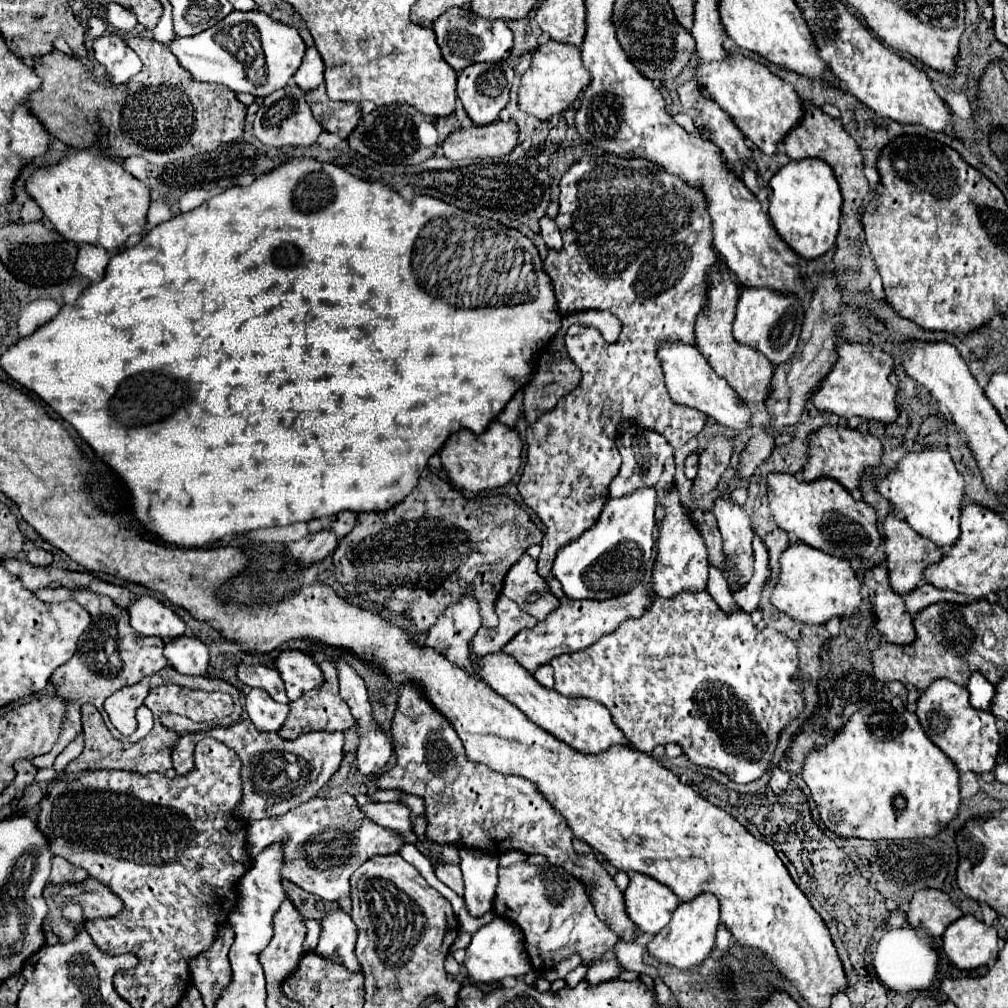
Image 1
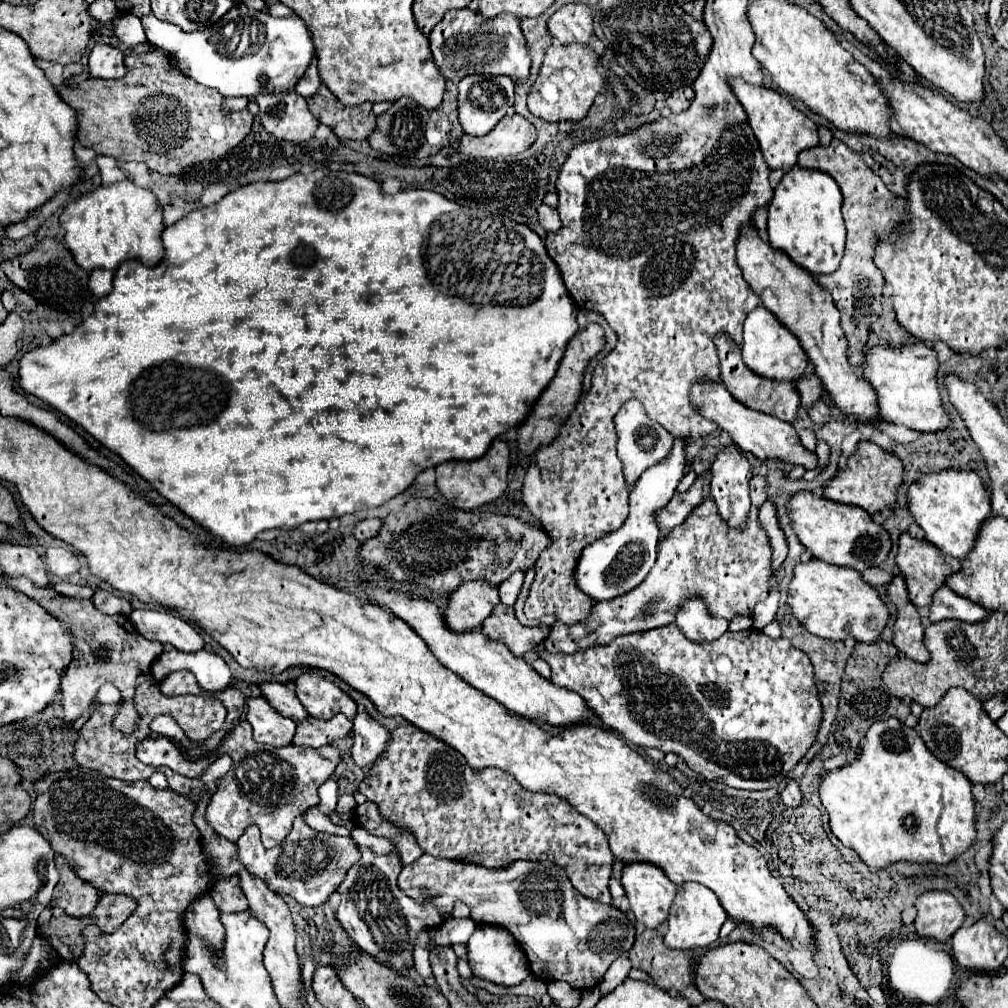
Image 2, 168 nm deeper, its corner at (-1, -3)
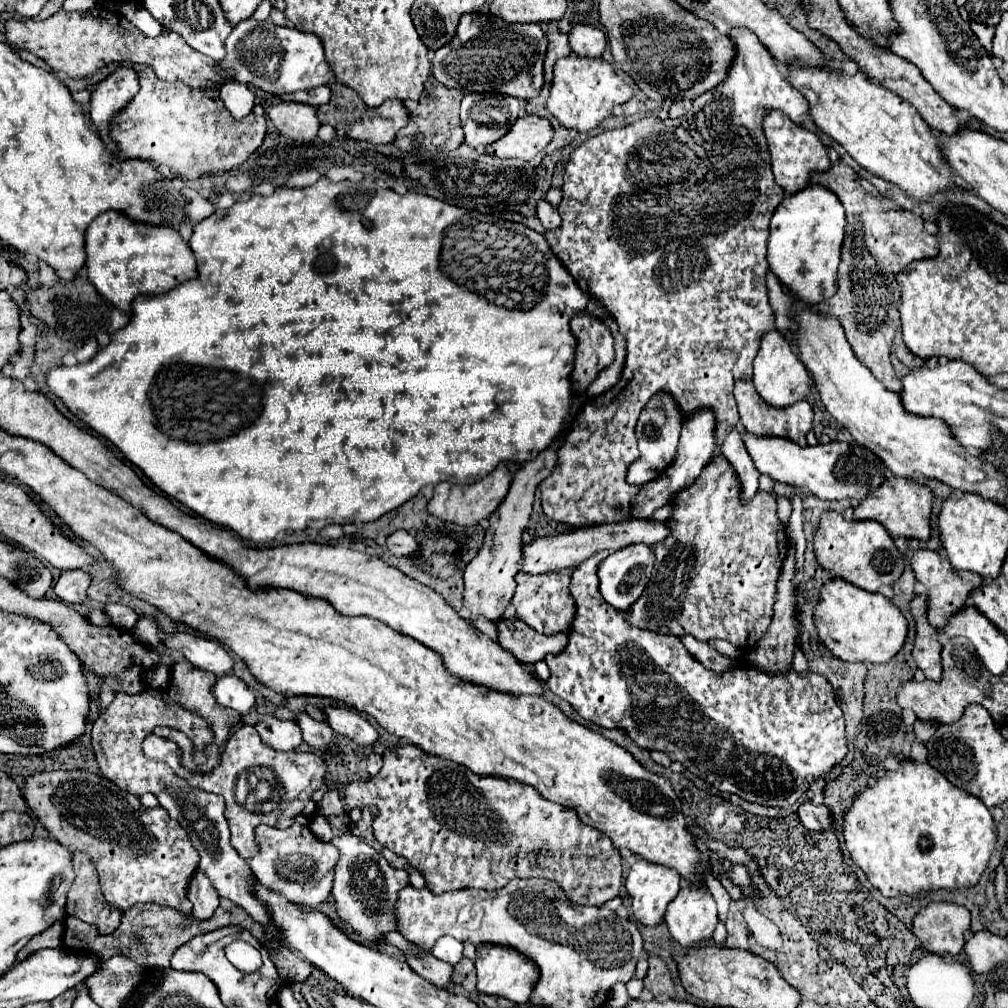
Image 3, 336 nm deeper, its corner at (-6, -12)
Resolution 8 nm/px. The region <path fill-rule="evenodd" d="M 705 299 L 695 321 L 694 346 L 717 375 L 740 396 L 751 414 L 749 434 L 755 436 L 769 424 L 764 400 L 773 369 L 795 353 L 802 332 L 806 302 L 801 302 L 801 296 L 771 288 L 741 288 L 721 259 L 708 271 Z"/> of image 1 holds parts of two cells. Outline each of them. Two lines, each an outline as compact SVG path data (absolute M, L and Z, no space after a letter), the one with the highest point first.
M719 259L716 265L710 267L706 277L706 302L695 321L694 346L717 375L740 396L743 405L751 414L748 422L749 434L755 436L761 428L769 424L769 414L764 406L764 400L768 394L774 367L767 358L758 353L758 350L738 342L733 336L734 307L736 307L740 289L738 281L734 279L734 275L723 260Z
M744 286L734 307L732 333L738 342L758 350L773 367L786 362L795 353L805 315L806 302L801 296L771 288Z

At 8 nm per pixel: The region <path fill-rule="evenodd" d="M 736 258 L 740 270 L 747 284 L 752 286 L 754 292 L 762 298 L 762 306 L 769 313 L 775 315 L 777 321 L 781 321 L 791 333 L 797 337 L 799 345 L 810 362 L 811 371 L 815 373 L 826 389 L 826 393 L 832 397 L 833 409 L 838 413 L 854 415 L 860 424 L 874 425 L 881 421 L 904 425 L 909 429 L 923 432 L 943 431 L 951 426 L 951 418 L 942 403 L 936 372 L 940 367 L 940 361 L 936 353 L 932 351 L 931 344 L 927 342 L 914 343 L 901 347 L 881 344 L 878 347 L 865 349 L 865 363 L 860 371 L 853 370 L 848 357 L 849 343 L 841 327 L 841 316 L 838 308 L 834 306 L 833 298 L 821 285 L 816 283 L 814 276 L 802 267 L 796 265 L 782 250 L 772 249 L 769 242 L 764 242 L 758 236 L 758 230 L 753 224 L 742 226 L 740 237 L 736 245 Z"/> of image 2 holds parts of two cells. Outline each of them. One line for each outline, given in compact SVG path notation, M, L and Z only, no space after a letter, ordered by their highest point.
M753 224L742 226L736 245L736 258L744 280L762 298L762 306L797 337L808 357L811 371L832 397L833 409L837 411L838 408L840 414L843 412L854 415L860 424L874 425L881 422L874 386L851 366L847 352L849 343L841 327L840 313L834 306L830 293L818 285L808 271L790 260L786 253L772 249L769 242L762 241Z
M927 342L901 347L881 344L865 349L862 377L874 386L878 396L879 416L882 421L904 425L923 432L943 431L951 426L951 418L942 403L936 372L940 361Z

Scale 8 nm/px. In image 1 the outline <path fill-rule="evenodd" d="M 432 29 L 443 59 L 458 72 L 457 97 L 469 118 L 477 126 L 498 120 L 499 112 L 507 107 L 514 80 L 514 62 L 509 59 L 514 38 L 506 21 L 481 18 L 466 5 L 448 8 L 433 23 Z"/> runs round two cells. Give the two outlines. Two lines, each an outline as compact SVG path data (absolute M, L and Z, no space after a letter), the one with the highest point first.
M469 5L448 8L433 23L432 29L435 31L443 59L458 73L479 62L508 59L514 42L512 31L506 25L506 21L481 18L473 13Z
M509 58L498 60L498 62L479 62L467 66L461 73L458 73L457 97L475 125L485 126L485 124L498 120L499 112L507 107L509 102L513 78L514 62Z

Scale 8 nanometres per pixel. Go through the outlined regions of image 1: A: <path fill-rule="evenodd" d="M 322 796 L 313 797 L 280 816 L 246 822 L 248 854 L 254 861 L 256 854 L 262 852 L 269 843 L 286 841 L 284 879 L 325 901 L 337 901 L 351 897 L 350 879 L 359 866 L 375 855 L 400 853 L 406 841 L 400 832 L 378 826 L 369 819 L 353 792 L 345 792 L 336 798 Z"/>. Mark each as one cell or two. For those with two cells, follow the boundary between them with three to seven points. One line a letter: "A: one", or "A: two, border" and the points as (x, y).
A: one

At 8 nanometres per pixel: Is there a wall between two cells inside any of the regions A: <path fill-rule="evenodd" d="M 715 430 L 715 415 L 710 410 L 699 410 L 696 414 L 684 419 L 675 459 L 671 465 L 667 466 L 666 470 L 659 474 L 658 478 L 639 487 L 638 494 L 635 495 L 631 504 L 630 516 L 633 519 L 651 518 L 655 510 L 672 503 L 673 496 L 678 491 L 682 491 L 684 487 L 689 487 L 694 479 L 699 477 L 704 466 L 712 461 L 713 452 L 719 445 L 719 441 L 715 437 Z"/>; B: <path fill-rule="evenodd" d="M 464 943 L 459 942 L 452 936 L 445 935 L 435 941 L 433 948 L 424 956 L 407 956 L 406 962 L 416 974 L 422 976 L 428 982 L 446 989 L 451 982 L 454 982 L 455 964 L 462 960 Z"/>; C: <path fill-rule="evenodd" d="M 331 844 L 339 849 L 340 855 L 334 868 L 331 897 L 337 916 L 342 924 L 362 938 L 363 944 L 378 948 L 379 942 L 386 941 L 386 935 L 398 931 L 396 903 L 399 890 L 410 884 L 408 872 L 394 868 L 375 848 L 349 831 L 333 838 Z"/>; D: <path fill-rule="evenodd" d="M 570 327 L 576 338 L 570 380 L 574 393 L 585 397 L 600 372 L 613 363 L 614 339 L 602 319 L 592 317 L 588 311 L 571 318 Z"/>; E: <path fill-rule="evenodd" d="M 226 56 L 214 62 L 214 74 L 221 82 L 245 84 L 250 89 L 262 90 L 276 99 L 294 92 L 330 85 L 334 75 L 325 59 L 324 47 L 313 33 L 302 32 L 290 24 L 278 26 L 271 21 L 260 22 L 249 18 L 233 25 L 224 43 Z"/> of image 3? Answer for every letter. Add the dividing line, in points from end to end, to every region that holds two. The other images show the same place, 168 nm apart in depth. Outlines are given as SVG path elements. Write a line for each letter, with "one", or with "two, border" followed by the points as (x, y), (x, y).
A: one
B: two, border (429, 952), (439, 960), (446, 961), (454, 967)
C: one
D: one
E: one

